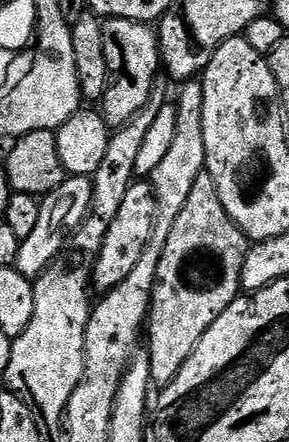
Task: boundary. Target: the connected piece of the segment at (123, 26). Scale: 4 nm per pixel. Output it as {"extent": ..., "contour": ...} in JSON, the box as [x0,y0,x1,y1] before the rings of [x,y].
{"extent":[100,18,160,128],"contour":[[[127,18],[103,21],[104,60],[108,60],[108,84],[100,103],[100,113],[111,128],[131,122],[156,93],[154,77],[160,74],[158,36],[153,25]]]}

